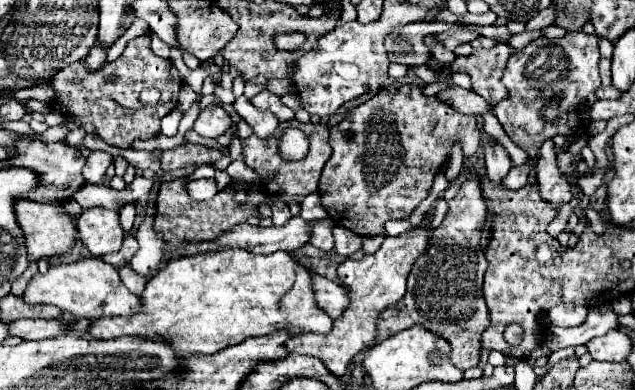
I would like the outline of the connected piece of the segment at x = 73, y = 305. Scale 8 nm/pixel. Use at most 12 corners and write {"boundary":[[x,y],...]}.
{"boundary":[[101,258],[35,274],[27,304],[73,318],[133,316],[139,296]]}

